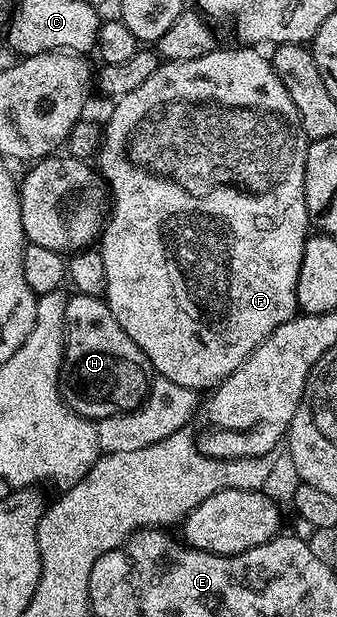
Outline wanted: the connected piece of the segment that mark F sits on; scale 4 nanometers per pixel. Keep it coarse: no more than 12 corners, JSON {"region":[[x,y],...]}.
{"region":[[267,53],[98,146],[104,292],[197,392],[297,317],[309,139]]}

